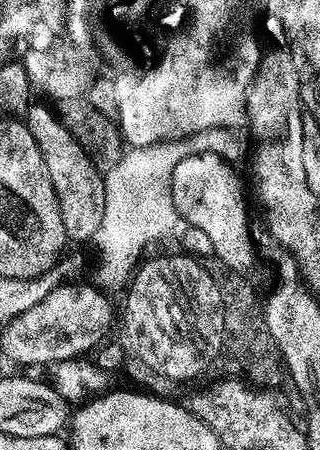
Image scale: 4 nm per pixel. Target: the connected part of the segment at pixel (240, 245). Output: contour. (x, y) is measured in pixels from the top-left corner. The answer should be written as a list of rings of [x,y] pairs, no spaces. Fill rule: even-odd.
[[[193,152],[184,157],[172,170],[172,202],[185,218],[187,225],[205,231],[212,242],[212,250],[225,267],[245,273],[254,260],[254,244],[250,241],[250,218],[242,198],[242,184],[234,173],[231,161],[211,152]]]

